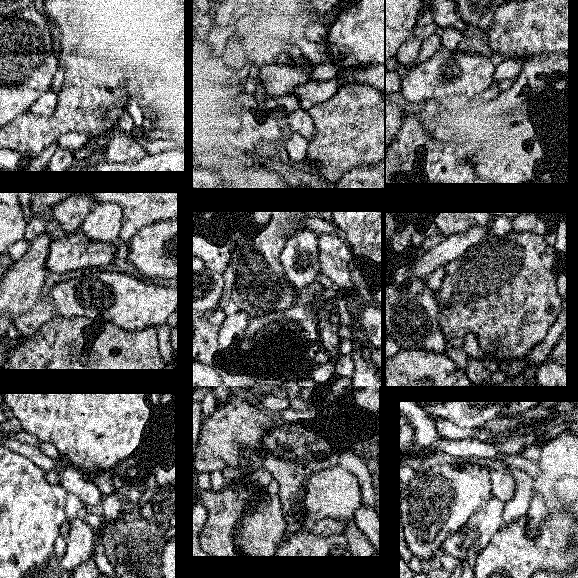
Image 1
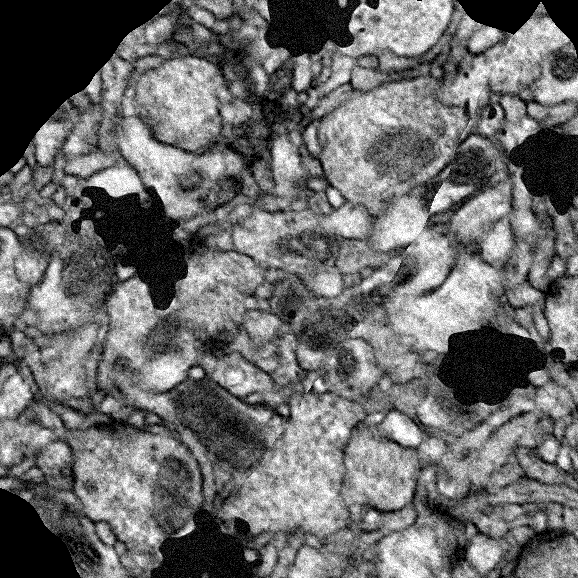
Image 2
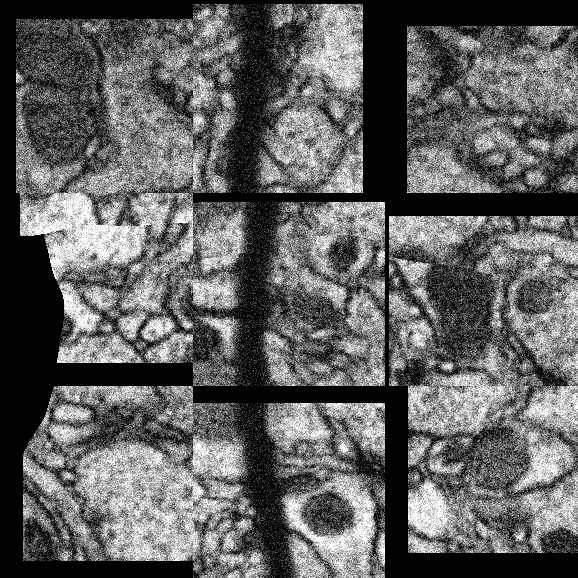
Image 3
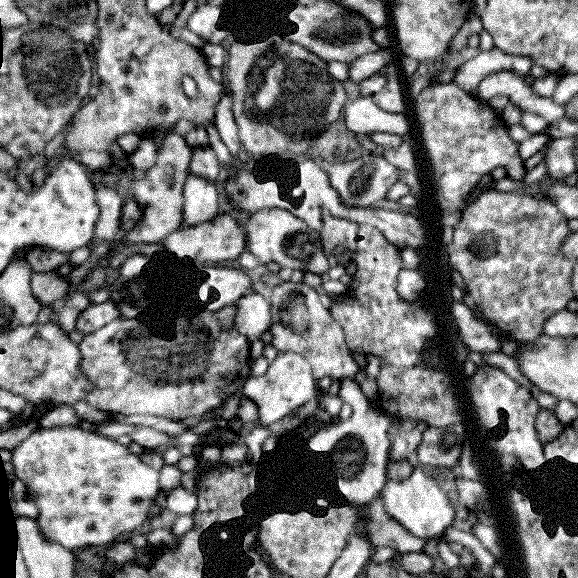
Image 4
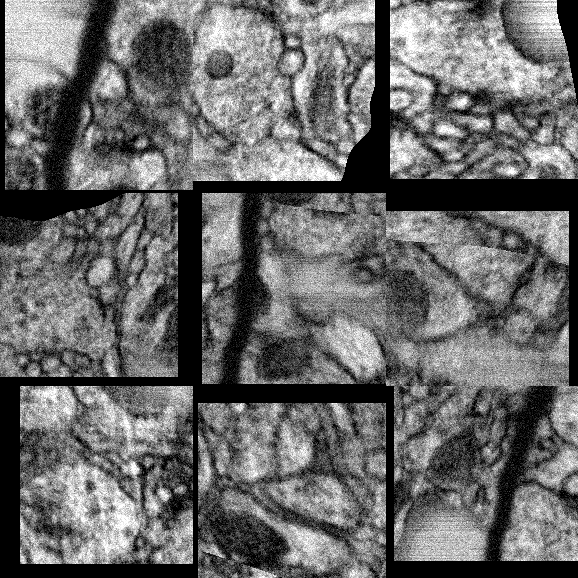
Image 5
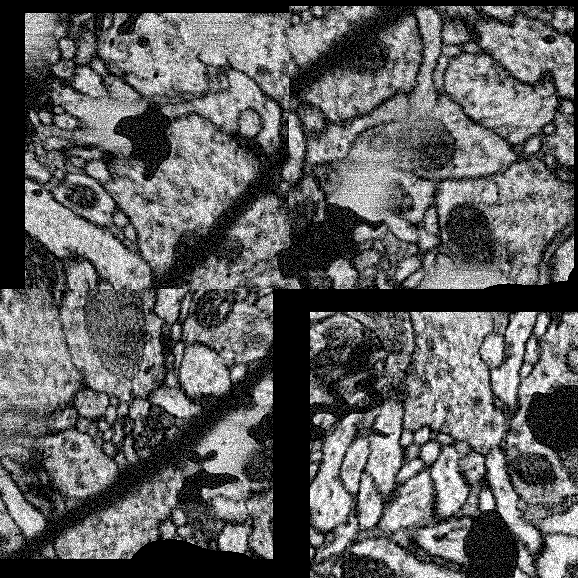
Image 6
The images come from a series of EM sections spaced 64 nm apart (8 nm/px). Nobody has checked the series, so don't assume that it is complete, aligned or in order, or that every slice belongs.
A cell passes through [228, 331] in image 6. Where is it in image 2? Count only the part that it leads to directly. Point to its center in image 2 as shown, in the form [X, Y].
[260, 233]

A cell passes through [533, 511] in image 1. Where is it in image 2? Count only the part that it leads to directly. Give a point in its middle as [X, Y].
[23, 348]

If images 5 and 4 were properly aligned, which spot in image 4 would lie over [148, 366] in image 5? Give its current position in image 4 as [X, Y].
[262, 132]

